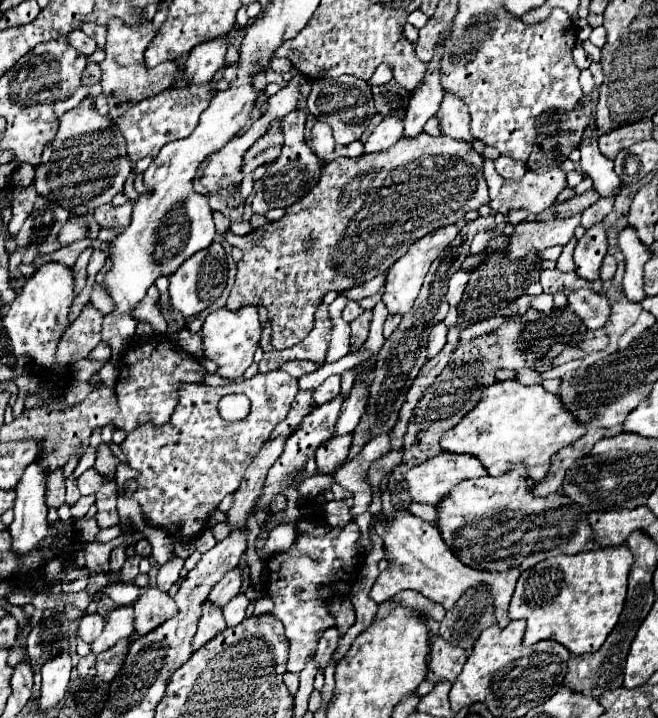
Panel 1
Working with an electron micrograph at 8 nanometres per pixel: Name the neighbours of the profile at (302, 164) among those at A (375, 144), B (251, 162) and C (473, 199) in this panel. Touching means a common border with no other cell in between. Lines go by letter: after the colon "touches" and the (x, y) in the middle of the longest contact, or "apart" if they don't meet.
A: apart
B: touches (282, 142)
C: touches (308, 190)

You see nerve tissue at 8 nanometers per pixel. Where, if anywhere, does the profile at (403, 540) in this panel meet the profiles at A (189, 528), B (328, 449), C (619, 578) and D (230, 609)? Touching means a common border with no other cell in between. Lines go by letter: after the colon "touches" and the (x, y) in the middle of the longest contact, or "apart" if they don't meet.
A: apart
B: apart
C: touches (511, 598)
D: apart

